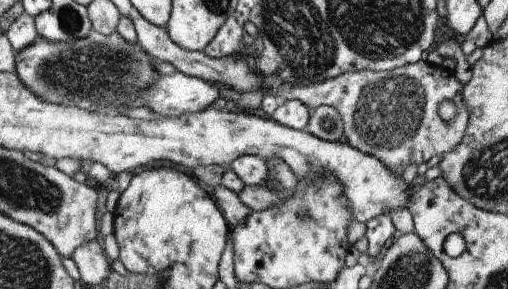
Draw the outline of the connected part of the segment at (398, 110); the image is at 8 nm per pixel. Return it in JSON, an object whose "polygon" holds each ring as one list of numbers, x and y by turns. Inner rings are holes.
{"polygon":[[417,61,395,71,343,73,305,87,281,83,273,93,285,101,299,101,309,107,309,111,321,105,333,107,341,117,347,145,371,155,389,171,395,171,399,165,419,167,431,157,439,157,455,149,467,127,467,111,461,103,461,89,463,85,455,79,453,71,429,65,427,61],[443,101,451,101,455,105,457,115,451,121,443,121,437,113]]}

